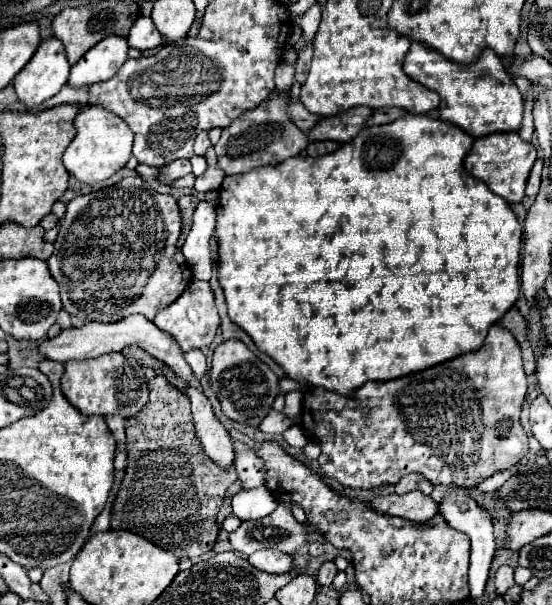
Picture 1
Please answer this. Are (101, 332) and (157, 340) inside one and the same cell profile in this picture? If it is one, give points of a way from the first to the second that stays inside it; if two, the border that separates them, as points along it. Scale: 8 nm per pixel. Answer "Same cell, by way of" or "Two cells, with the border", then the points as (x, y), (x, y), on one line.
Same cell, by way of (129, 330)

